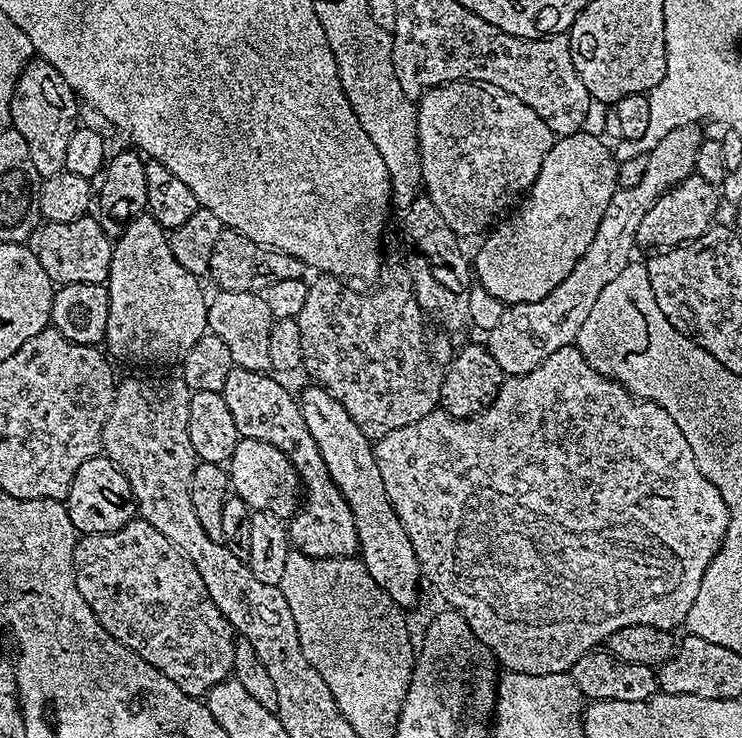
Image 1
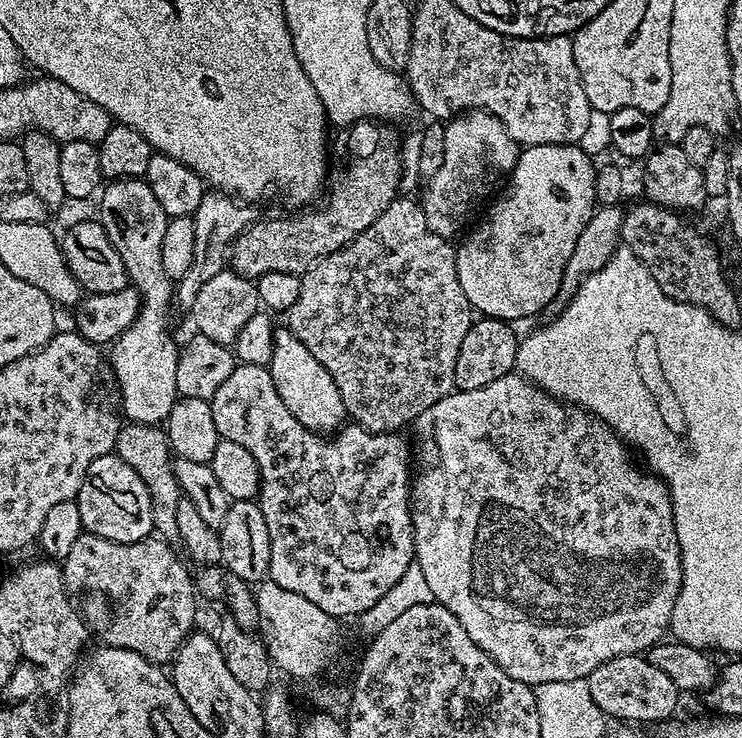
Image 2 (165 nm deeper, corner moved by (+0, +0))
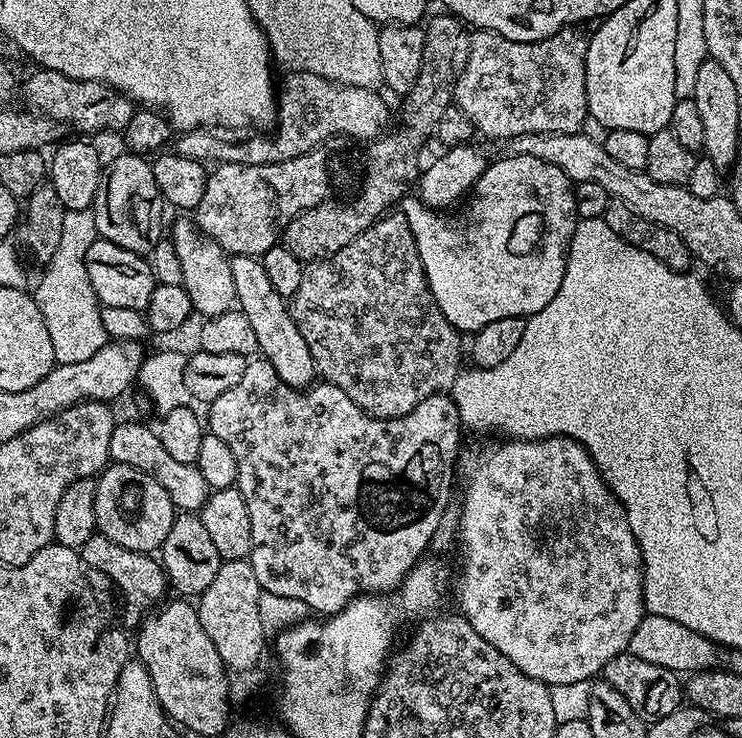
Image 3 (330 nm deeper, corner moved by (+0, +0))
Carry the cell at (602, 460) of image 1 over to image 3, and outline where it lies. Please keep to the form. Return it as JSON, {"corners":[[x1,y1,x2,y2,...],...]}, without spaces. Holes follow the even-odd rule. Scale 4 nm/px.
{"corners":[[549,436,547,440,514,440,504,438,499,441,501,444,492,444,489,448,484,448,468,465,462,468,462,484,464,480,464,501,460,504,460,608,464,619,470,622,470,626,474,626,474,630,478,630,478,634,482,634,482,638,486,638,486,642,490,642,490,646,494,646,494,650,502,650,502,654,506,654,506,658,510,658,510,662,514,662,514,666,518,666,518,670,522,670,522,674,526,674,530,678,540,680,542,683,553,686,564,683,578,683,583,680,591,681,593,678,599,677,604,671,606,662,610,662,610,658,614,658,618,654,629,651,628,643,634,635,634,630,638,629,638,624,646,619,646,609,644,606,644,559,640,553,638,542,634,538,634,534,630,530,630,522,626,522,626,510,624,506,618,502,618,498,606,486,606,482,600,476,598,466,593,462,592,456,585,448,576,440,571,440,568,436]]}

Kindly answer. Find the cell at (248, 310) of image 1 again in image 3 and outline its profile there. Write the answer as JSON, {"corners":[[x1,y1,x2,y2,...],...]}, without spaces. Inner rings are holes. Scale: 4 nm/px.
{"corners":[[191,219,176,220,173,224,171,221,170,239,182,262,182,284,193,309,205,318,229,312,236,304,236,291,234,278,230,275,229,257,224,248,201,235]]}

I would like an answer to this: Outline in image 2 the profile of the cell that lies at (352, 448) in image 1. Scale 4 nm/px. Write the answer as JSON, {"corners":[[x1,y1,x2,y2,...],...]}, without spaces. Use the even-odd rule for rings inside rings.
{"corners":[[286,326,277,327,274,334,274,354,272,361,266,365,274,378,274,390,278,390,278,398,286,405,286,410,302,422,312,432,332,434,345,423,346,413,342,394,338,394,338,386,334,386,334,378,330,378,330,370,302,346,302,342]]}

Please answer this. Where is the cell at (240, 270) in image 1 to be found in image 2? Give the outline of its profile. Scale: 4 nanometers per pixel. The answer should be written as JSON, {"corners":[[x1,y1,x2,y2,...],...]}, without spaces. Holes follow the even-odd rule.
{"corners":[[359,120,357,124,347,125,345,136,335,137,334,143,330,148,330,156,334,163,331,165,330,171,326,177,326,197,328,196,328,205,325,208,313,207,311,210,300,210,295,214,288,214,292,216,280,216,277,220,261,220,257,219,244,232,238,234,235,241,233,241,230,249,230,268,231,271,237,272,240,276,245,276,248,280,253,282,259,281,262,274,294,274,301,277,304,273,317,264,320,260,325,260,330,254,334,254,342,246,350,243,358,234,362,234,362,230,366,230,366,226,370,226,377,218,378,214,385,212,390,206,390,202,394,202,398,198,400,192,400,178,402,175,402,136,401,133,396,133,391,123,377,122,374,120]]}

